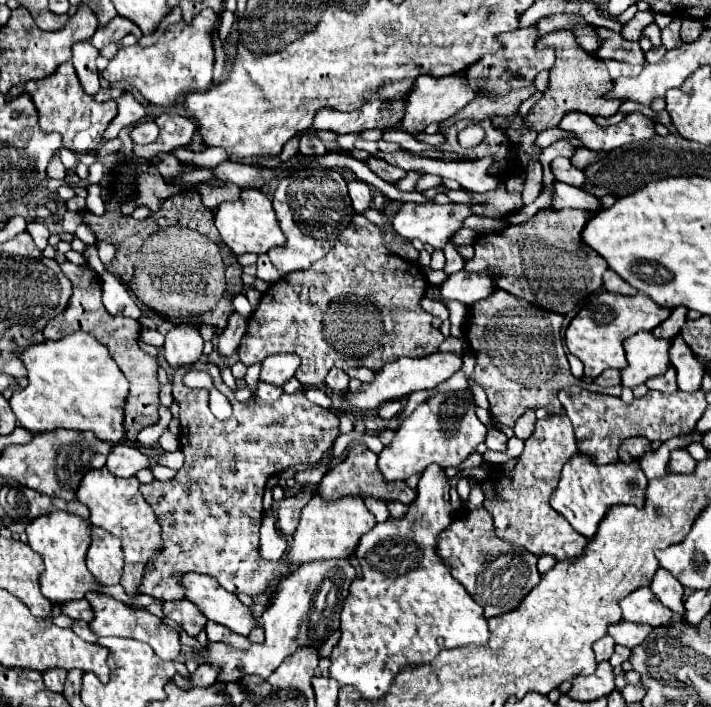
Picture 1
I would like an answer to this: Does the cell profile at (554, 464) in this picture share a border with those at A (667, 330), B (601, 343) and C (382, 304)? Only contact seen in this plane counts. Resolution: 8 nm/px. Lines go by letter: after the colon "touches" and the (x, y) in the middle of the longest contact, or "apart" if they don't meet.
A: apart
B: apart
C: apart

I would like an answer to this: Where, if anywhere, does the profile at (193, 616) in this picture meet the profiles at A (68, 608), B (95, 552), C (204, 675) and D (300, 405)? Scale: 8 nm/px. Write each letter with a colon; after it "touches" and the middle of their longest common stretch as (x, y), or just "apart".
A: apart
B: apart
C: apart
D: touches (173, 600)

